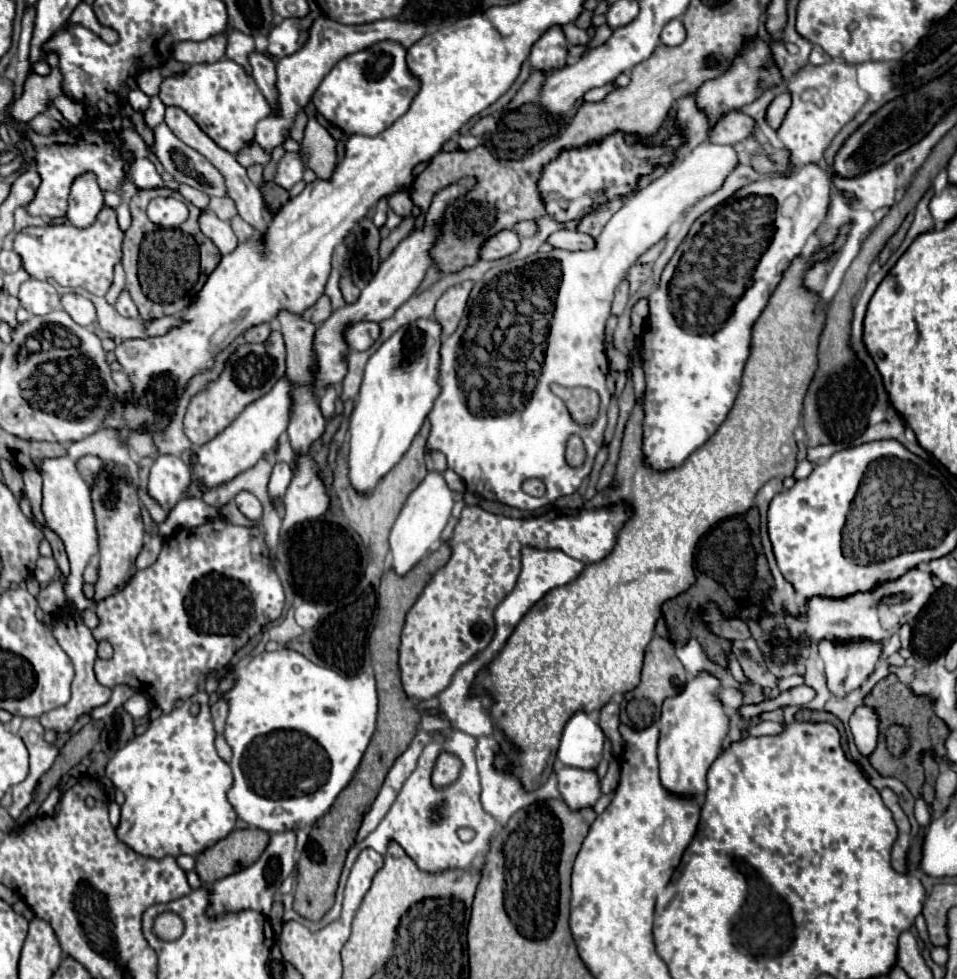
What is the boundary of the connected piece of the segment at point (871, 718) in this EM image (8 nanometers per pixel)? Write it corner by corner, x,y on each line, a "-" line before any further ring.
858,706
850,716
854,744
862,756
870,756
878,742
878,714
868,706

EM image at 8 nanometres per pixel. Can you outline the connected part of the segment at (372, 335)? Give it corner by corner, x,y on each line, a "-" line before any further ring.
360,322
352,324
346,330
346,342
352,350
368,350
380,336
380,324
378,322

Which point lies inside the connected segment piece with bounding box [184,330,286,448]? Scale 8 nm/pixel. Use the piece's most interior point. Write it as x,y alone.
250,372

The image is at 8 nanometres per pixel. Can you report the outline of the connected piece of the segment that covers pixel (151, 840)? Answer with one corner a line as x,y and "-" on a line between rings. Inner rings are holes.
198,692
192,698
188,698
180,708
152,720
144,734
136,736
116,752
116,756
106,766
106,776
126,796
120,826
116,830
118,838
124,844
148,858
164,858
168,854
198,856
202,850
214,846
218,840
226,838
234,830
236,812
226,798
226,792
232,786
232,772
230,766
216,754
214,740
216,730
210,716
208,694
-
192,704
200,706
196,716
190,712

